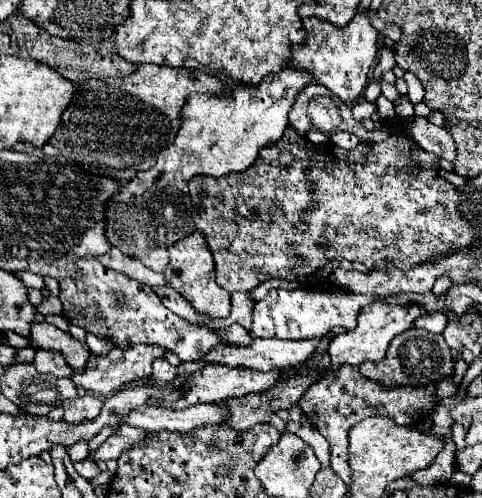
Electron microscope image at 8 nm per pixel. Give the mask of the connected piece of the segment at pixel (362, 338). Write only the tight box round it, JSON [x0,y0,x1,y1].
[322,303,426,375]

